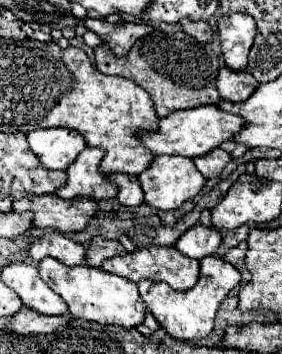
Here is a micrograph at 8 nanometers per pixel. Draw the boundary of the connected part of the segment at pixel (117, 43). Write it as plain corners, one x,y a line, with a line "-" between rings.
85,18
83,26
91,32
95,32
97,36
103,38
103,44
109,46
109,50
113,52
113,56
123,56
127,54
127,50
135,44
135,40
139,40
141,36
149,34
153,28
151,26
143,26
143,24
123,24
123,26
113,26
109,22
101,22
101,20
93,20
93,18

